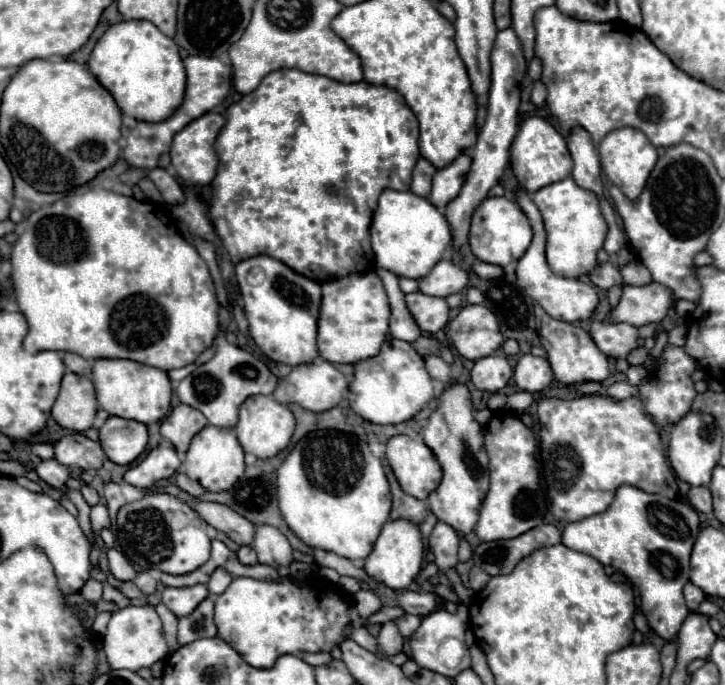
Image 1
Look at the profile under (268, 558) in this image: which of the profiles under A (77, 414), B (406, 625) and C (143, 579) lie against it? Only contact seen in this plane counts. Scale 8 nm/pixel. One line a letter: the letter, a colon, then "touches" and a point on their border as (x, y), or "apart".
A: apart
B: apart
C: apart

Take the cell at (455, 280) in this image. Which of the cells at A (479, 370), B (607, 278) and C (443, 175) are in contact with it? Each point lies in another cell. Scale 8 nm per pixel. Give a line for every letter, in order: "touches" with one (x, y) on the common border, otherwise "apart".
A: apart
B: apart
C: apart

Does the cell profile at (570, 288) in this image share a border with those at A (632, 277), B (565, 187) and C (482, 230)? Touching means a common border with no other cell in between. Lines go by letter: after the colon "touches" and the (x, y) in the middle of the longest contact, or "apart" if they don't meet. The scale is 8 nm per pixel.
A: apart
B: touches (545, 243)
C: touches (530, 227)

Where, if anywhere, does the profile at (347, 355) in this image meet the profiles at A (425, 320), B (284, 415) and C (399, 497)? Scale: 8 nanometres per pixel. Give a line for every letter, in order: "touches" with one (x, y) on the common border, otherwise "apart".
A: apart
B: apart
C: apart

